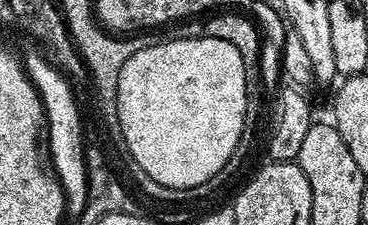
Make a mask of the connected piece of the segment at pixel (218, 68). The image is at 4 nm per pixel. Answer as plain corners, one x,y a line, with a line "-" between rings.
177,37
174,41
165,39
159,40
159,45
147,43
143,49
136,51
136,55
132,55
132,59
128,59
128,63
124,63
124,67
120,71
120,79
118,80
118,124
117,132
122,132
122,141
126,144
129,160
135,161
140,165
141,170
145,174
150,175
158,184
162,184
168,189
196,188
197,185
204,183
227,168
234,157
237,144
240,143
242,129
245,127
245,75
244,62
240,52
236,51
236,47
232,47
232,43
228,43
224,39
208,39
207,37

